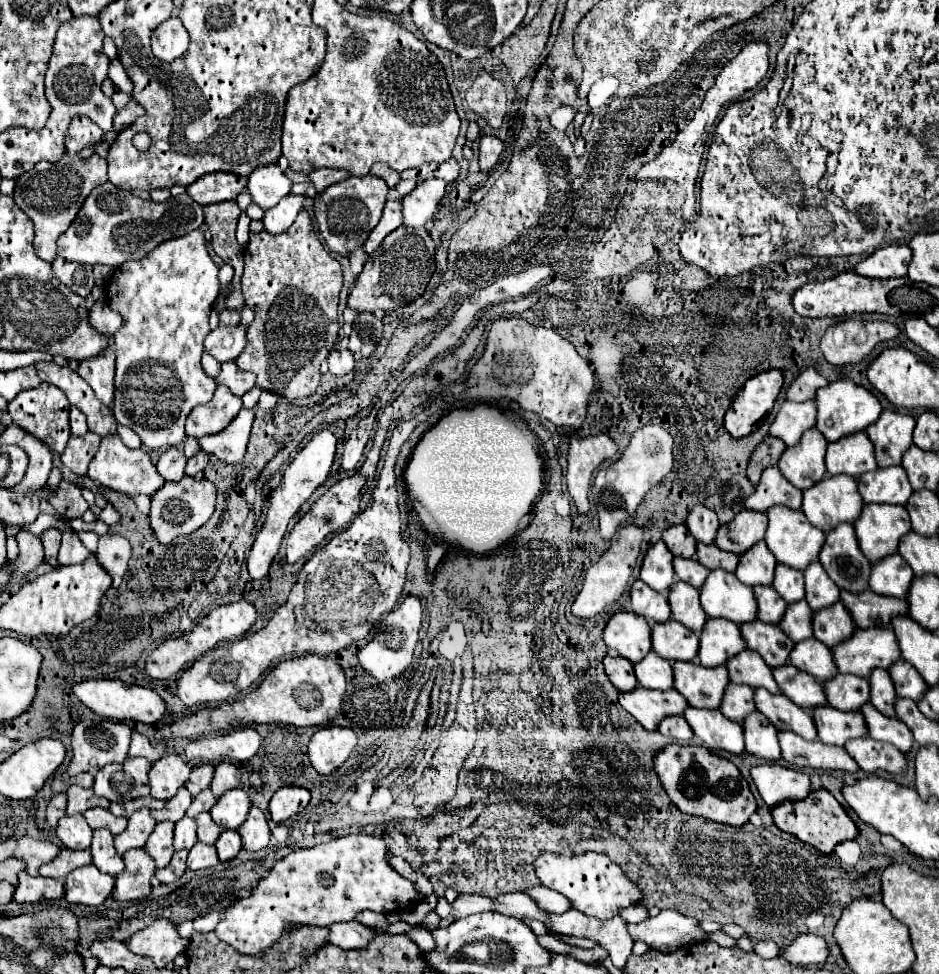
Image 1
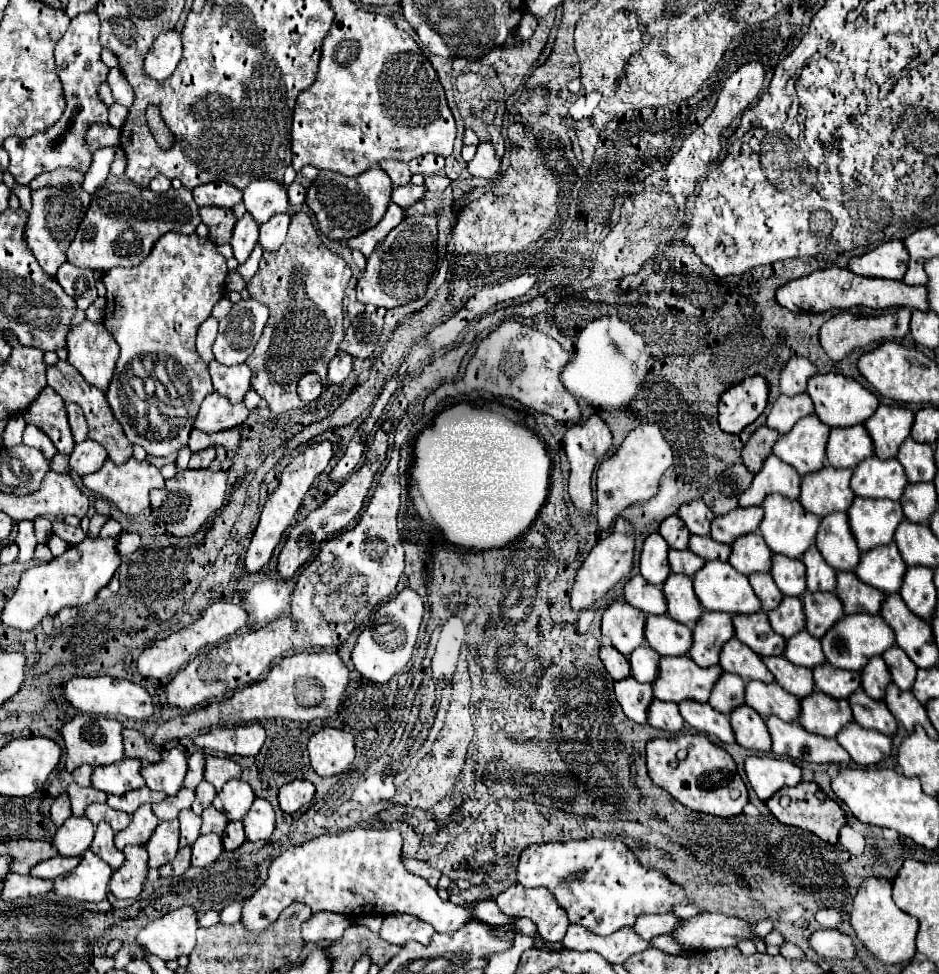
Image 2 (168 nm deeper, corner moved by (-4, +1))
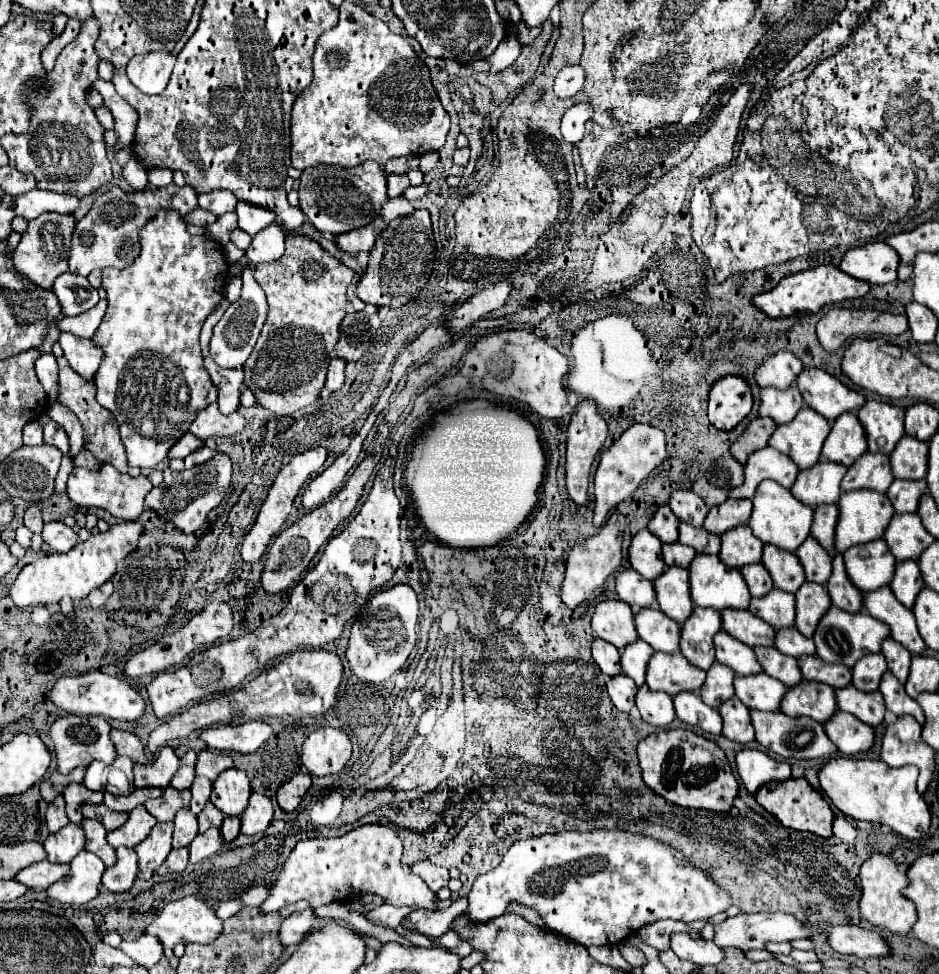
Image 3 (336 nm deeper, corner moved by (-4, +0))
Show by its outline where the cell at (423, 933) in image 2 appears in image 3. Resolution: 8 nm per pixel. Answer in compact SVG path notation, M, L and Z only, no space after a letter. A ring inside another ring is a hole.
M460 897L458 901L454 901L450 907L442 909L442 911L436 911L436 913L430 911L430 913L428 913L428 911L418 909L418 911L410 913L406 919L408 919L422 935L434 939L434 937L440 937L440 935L444 935L444 933L448 931L452 919L454 919L460 911L464 911L464 907L468 907L468 899L466 899L466 897Z

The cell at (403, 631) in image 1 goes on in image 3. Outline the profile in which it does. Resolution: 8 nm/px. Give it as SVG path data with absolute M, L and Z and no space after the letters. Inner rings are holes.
M394 585L390 589L378 591L354 617L350 629L350 641L346 649L346 659L350 669L368 683L380 683L390 679L408 659L416 643L416 623L418 623L418 597L410 585Z

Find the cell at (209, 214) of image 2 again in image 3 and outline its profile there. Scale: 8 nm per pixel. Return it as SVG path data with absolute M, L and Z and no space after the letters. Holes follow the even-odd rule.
M194 209L194 211L190 211L190 213L186 213L184 215L184 221L186 223L190 223L190 225L200 225L200 227L206 227L206 225L210 225L210 223L214 223L216 221L216 217L210 213L210 211L204 211L204 209Z

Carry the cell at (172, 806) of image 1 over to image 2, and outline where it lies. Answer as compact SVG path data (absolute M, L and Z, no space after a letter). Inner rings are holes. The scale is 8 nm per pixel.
M180 788L180 794L166 796L164 802L152 804L152 810L158 816L158 820L174 820L180 814L180 810L190 808L192 802L194 802L194 790Z

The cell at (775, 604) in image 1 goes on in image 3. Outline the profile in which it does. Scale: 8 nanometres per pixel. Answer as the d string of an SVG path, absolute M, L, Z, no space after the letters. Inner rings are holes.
M752 563L752 565L744 565L740 569L740 573L744 575L752 597L764 597L766 593L772 591L772 579L770 573L762 567L762 563Z

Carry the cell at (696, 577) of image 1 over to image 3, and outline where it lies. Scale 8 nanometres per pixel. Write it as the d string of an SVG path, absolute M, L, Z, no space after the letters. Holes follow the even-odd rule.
M666 543L662 545L662 557L664 557L664 563L668 567L672 565L678 565L678 567L688 567L688 563L694 559L696 551L688 545L682 545L682 543Z

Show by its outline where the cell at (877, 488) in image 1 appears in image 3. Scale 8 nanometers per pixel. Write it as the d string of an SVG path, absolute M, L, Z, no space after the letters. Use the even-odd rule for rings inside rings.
M862 453L846 471L840 489L854 491L854 489L872 489L878 493L886 493L890 483L894 481L890 471L890 459L882 453Z

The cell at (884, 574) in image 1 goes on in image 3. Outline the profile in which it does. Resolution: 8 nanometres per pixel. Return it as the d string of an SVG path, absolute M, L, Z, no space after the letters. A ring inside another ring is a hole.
M874 539L844 553L848 579L856 589L874 591L892 581L896 559L888 551L884 539Z

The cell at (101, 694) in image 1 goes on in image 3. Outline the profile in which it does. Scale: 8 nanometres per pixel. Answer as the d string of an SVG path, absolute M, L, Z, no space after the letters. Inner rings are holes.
M100 671L84 673L78 677L60 677L50 693L50 701L74 715L98 715L104 719L120 719L120 721L134 721L144 713L144 699L138 691L134 691L128 683L120 681L118 677L110 677Z

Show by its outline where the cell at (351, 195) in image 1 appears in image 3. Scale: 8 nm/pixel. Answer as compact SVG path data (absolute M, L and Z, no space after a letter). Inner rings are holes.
M366 161L358 167L334 167L334 165L316 165L302 171L300 177L300 209L310 219L310 223L322 233L344 233L356 227L364 227L372 223L386 195L386 173L380 165Z

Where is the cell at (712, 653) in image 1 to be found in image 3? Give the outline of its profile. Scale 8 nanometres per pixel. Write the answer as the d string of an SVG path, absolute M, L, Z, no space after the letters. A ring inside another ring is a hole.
M694 607L692 615L680 629L680 651L698 669L708 669L714 663L712 637L720 631L720 611L712 607Z

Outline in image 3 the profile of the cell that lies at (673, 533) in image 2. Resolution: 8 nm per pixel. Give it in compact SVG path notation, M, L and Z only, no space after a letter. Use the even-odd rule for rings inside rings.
M662 505L648 521L648 531L654 533L662 543L674 543L678 541L678 523L680 519L676 519L672 509L668 505Z

